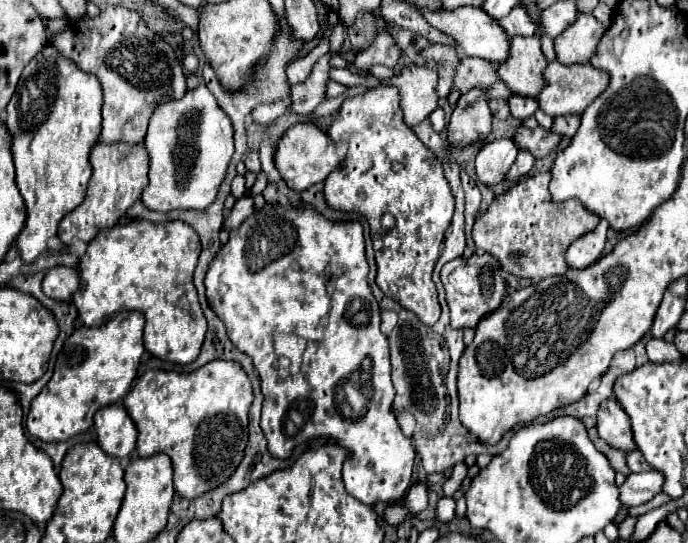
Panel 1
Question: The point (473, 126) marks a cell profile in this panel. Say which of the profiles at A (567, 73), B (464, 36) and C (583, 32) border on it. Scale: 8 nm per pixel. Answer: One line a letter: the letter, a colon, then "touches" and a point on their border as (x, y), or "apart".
A: apart
B: apart
C: apart

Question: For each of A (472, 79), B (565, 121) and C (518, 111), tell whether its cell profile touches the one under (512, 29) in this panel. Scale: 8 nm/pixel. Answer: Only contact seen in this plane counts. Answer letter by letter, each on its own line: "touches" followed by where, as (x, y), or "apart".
A: apart
B: apart
C: apart

